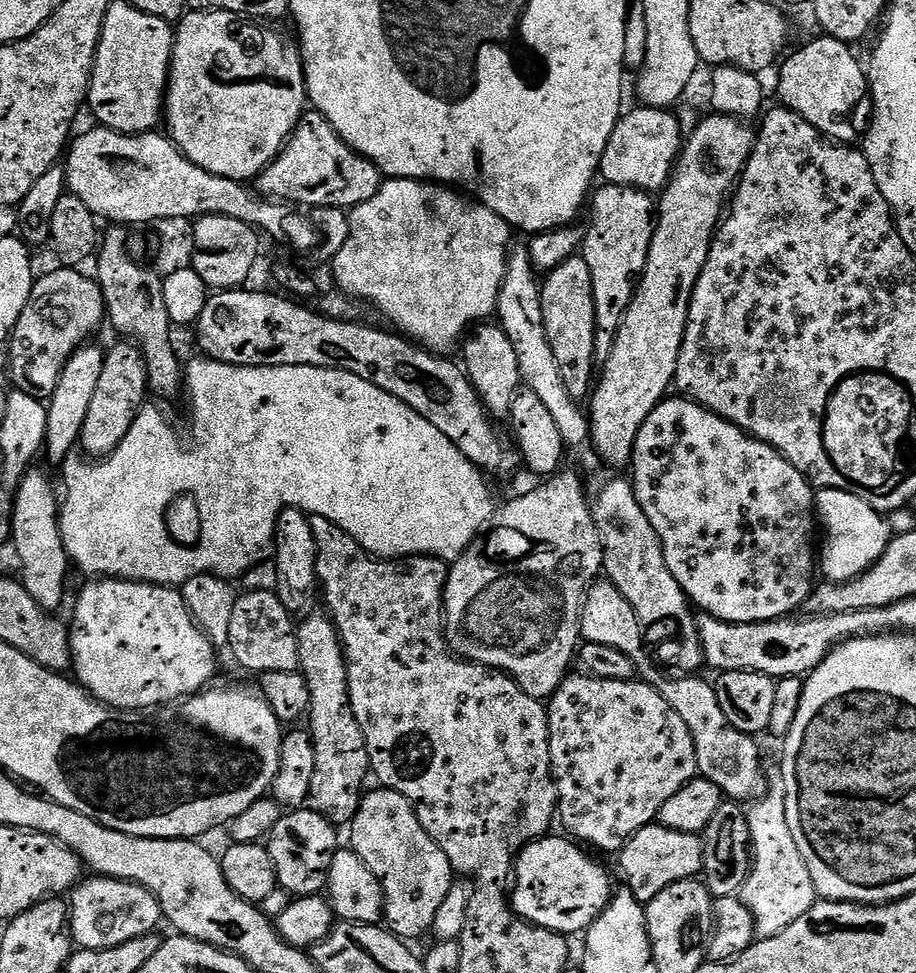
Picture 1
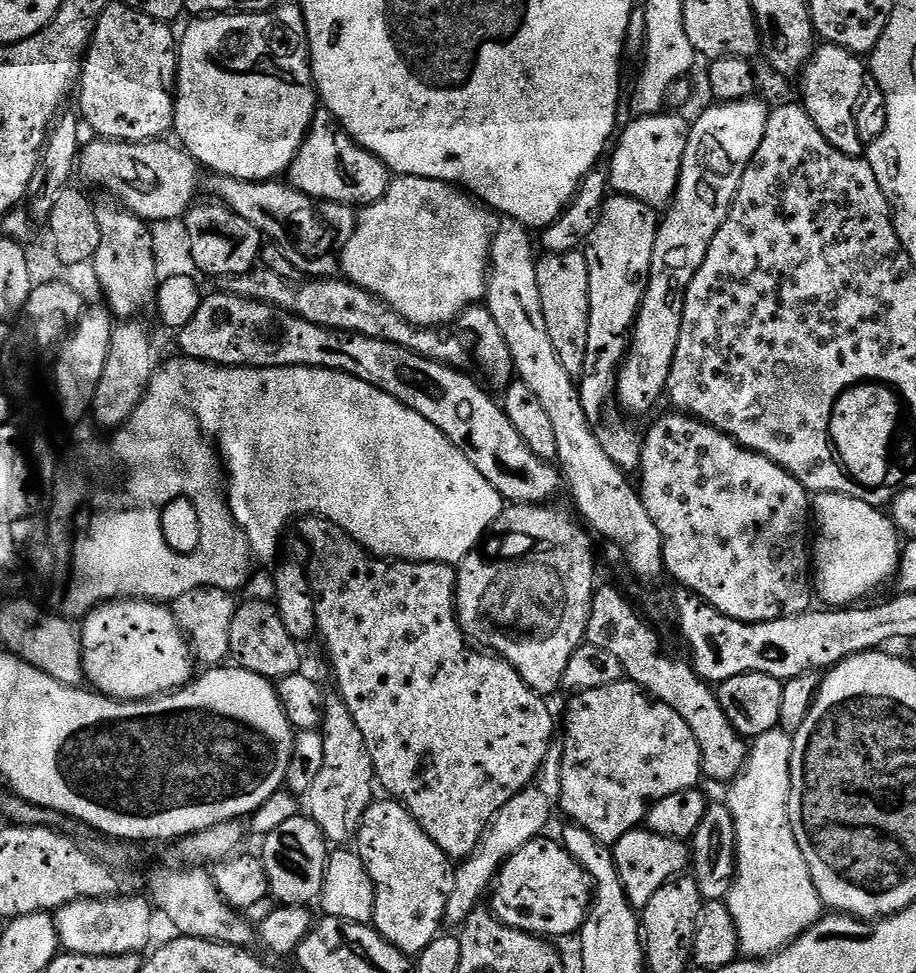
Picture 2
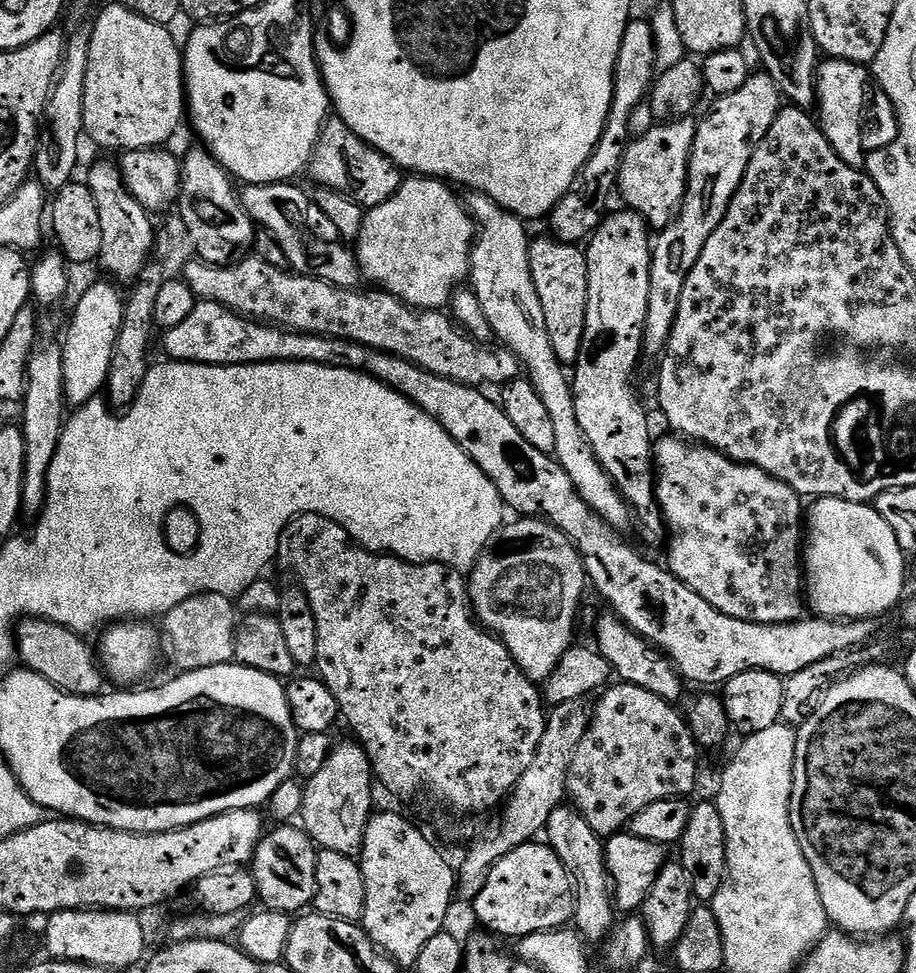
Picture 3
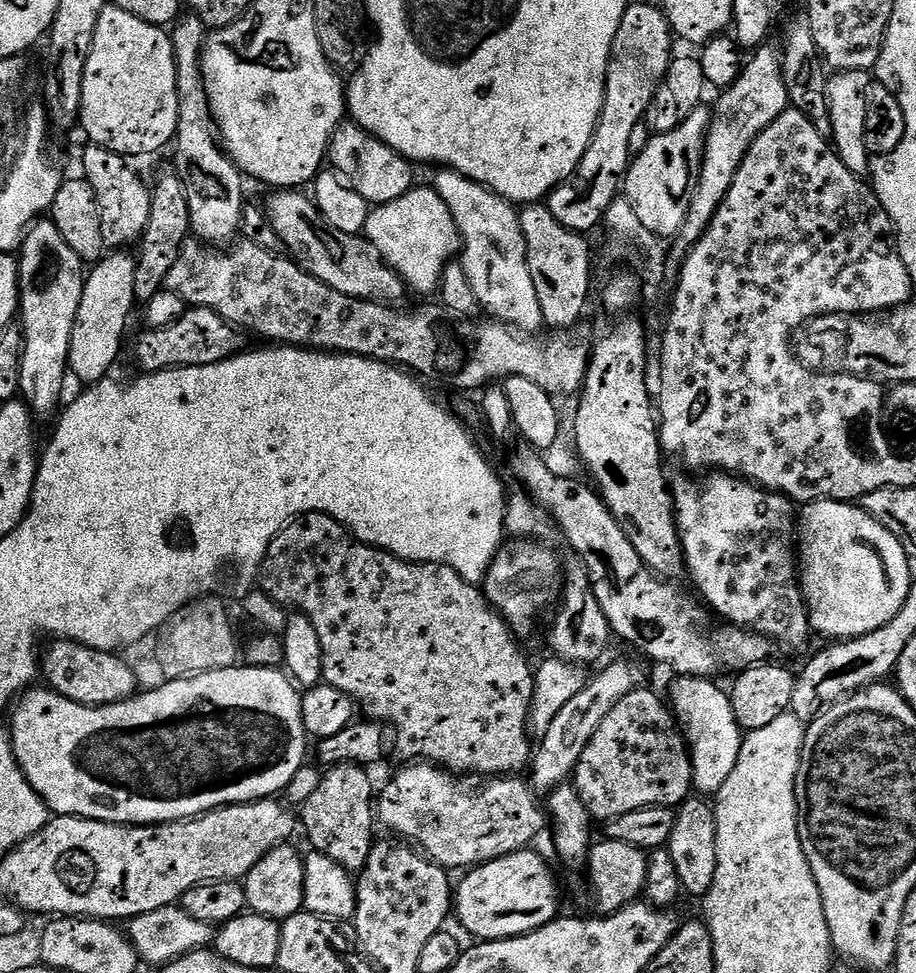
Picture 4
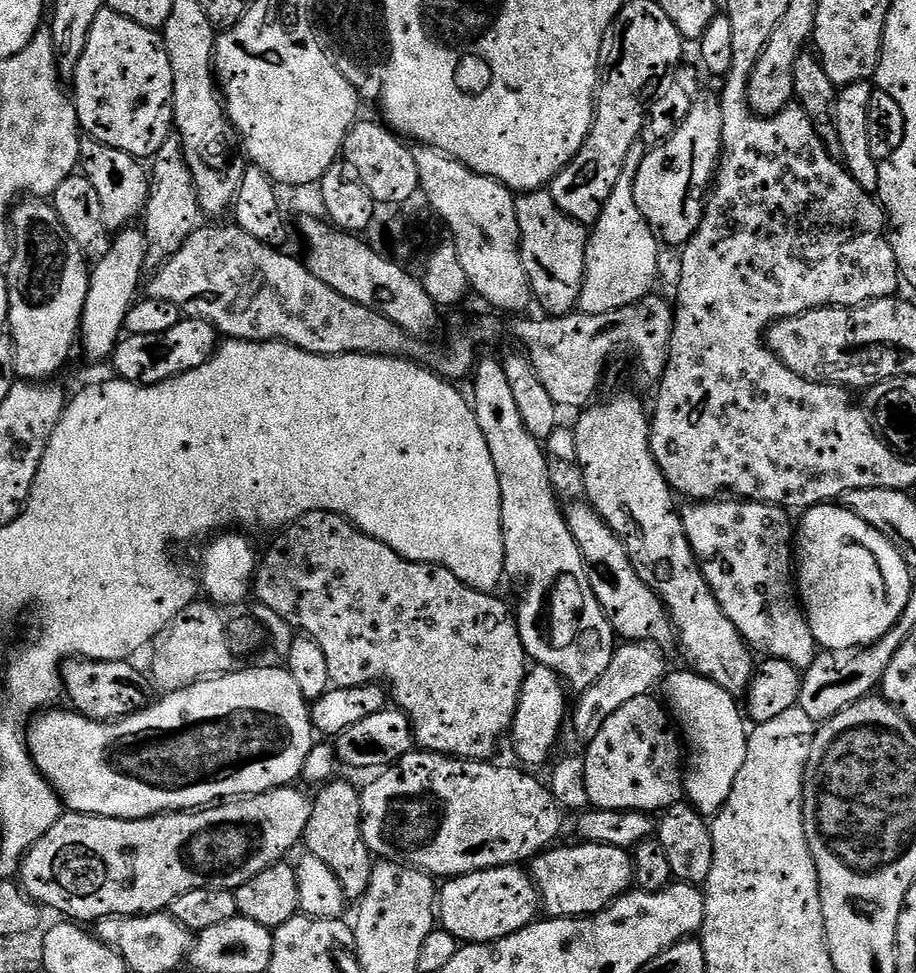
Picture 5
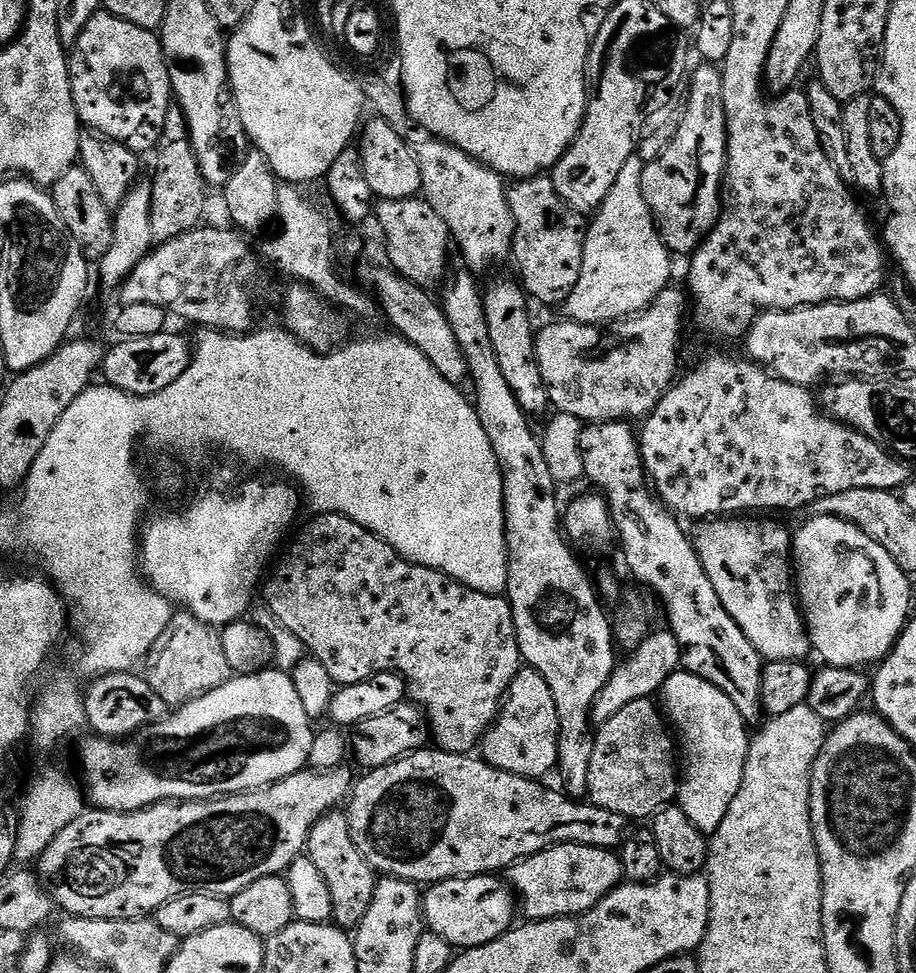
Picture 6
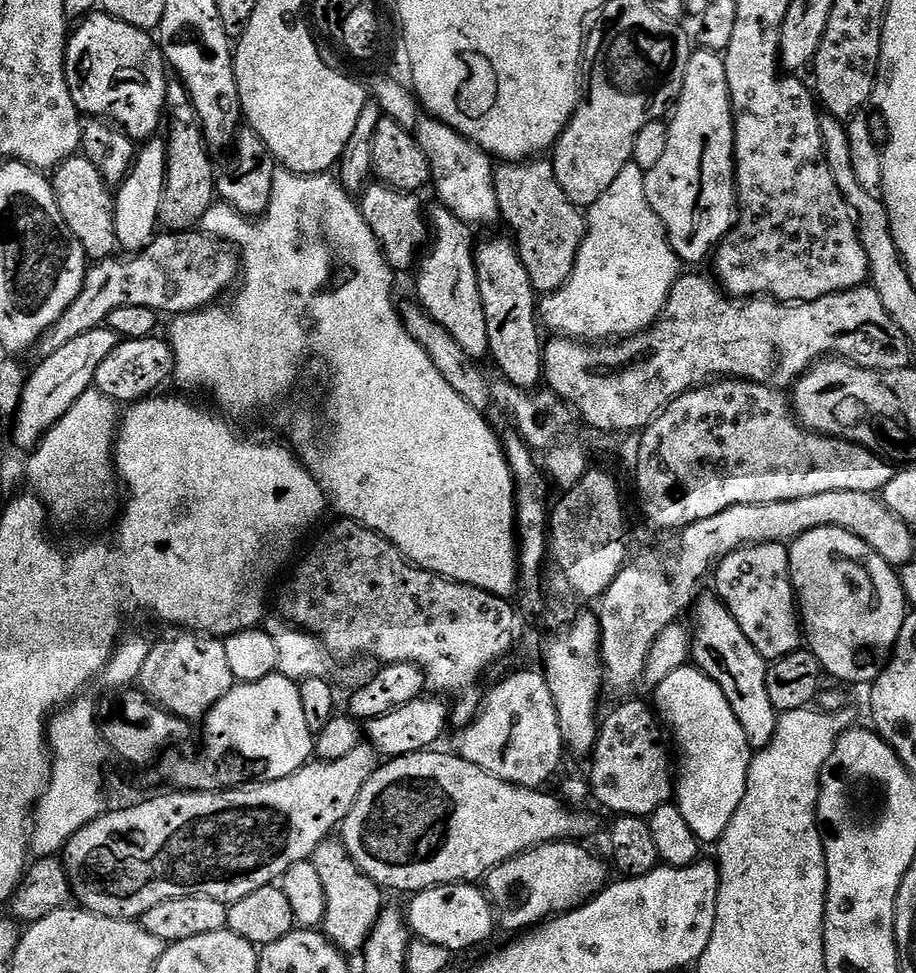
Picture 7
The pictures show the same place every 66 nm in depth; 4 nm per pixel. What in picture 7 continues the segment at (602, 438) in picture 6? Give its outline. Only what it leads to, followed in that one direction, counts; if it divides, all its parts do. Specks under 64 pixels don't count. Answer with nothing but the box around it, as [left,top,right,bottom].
[691,594,778,749]

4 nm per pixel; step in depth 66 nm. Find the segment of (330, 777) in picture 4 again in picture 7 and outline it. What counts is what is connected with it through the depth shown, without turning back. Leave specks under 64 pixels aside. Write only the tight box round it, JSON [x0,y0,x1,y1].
[311,839,386,954]

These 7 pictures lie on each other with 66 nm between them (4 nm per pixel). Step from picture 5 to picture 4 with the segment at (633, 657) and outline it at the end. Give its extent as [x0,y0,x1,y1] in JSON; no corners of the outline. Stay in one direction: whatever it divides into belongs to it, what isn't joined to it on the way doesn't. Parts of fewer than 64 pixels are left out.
[530,662,641,794]

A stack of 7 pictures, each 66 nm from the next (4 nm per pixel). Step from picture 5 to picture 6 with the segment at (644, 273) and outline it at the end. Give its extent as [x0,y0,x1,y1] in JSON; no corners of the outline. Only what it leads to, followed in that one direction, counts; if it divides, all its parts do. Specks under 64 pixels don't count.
[562,154,674,326]

